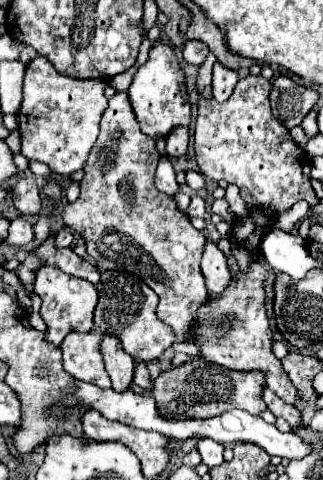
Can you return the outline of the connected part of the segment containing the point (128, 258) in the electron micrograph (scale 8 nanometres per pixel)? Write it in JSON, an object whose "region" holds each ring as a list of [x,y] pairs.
{"region":[[[117,92],[101,118],[101,134],[89,152],[89,158],[83,166],[85,178],[81,180],[81,196],[73,204],[67,204],[61,212],[65,226],[73,232],[83,234],[87,254],[95,260],[95,266],[105,270],[123,270],[135,274],[151,286],[151,290],[159,296],[157,316],[167,322],[175,338],[179,342],[187,342],[191,334],[191,326],[195,320],[197,306],[201,306],[209,294],[205,294],[205,280],[201,274],[201,254],[207,242],[205,234],[189,224],[189,220],[177,210],[175,200],[163,192],[159,192],[153,184],[155,168],[159,162],[159,152],[155,148],[153,138],[145,136],[137,126],[137,116],[133,114],[127,92]]]}

